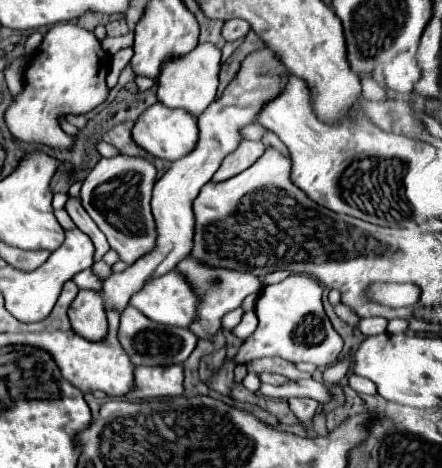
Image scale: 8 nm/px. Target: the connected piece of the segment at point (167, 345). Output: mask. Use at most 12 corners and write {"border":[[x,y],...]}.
{"border":[[123,309],[117,335],[135,367],[183,363],[189,329]]}

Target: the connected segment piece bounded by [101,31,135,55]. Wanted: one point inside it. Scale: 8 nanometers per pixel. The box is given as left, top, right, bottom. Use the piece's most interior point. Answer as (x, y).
(112, 44)

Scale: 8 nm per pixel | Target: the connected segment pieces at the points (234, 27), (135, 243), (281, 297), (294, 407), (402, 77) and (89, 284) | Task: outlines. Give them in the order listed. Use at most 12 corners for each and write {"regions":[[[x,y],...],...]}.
{"regions":[[[231,19],[223,25],[225,41],[239,41],[251,31],[249,23]],[[99,159],[81,205],[127,265],[153,249],[155,167]],[[309,275],[267,285],[235,361],[337,363],[343,339]],[[310,398],[289,399],[291,411],[305,427],[311,425],[319,403]],[[411,51],[397,55],[383,69],[385,85],[411,93],[421,79]],[[91,269],[77,273],[79,289],[101,293],[103,281]]]}

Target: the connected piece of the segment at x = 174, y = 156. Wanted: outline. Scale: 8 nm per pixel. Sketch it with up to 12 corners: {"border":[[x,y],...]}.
{"border":[[155,103],[131,139],[153,157],[177,161],[197,143],[197,119]]}

